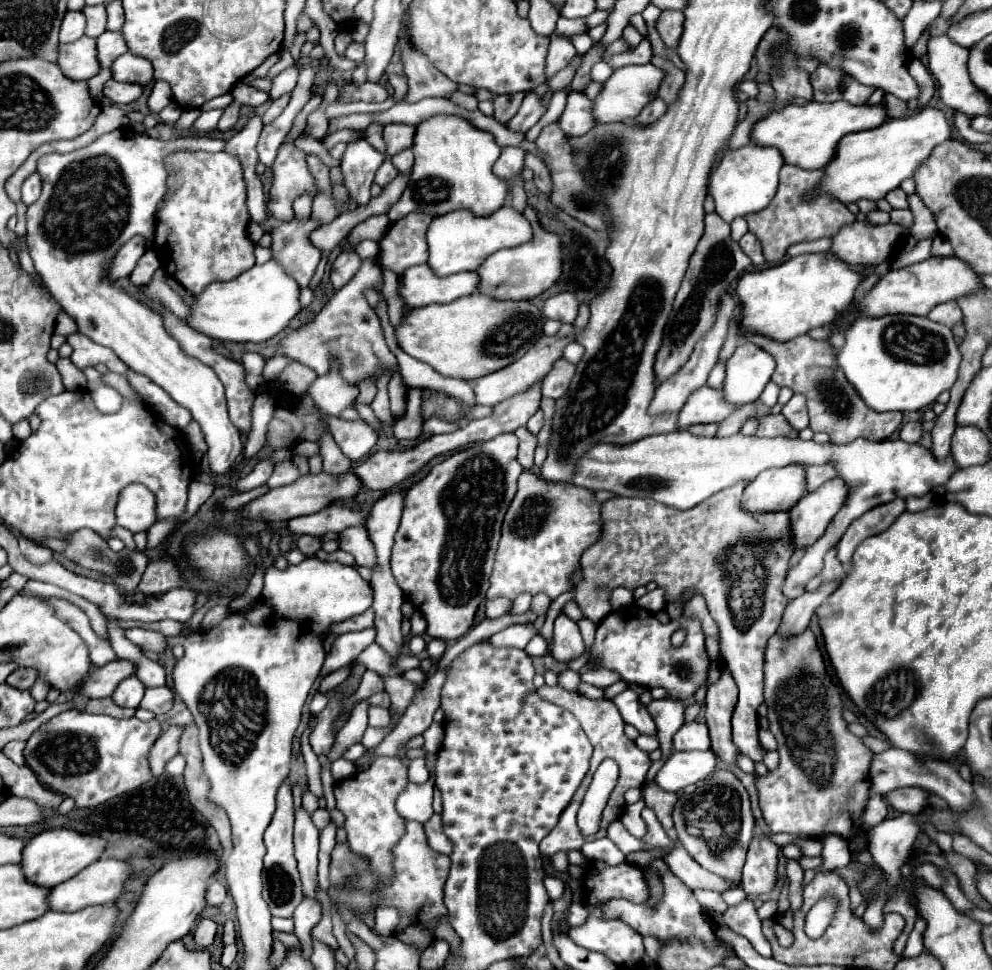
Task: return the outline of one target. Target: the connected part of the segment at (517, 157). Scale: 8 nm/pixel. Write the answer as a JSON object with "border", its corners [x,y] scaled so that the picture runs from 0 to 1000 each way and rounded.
{"border":[[[517,151],[507,153],[505,161],[497,171],[497,179],[509,188],[519,186],[519,181],[523,181],[527,175],[527,161],[529,161],[527,153],[517,153]]]}

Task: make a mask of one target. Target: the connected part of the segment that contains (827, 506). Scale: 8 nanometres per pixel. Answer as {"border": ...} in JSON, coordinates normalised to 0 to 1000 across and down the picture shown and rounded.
{"border":[[[848,493],[832,497],[826,505],[811,509],[797,524],[797,542],[799,542],[799,561],[801,565],[818,563],[834,544],[838,534],[852,520],[854,501]]]}

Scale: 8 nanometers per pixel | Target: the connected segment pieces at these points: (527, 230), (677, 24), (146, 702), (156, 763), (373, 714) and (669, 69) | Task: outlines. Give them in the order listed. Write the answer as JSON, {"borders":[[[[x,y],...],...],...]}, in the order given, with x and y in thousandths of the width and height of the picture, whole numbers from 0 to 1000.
{"borders":[[[[505,212],[493,223],[479,223],[473,216],[459,216],[449,223],[441,223],[432,233],[432,274],[436,274],[436,278],[441,278],[445,285],[461,282],[467,278],[481,278],[497,260],[525,254],[535,245],[537,235],[533,227],[515,212]]],[[[682,10],[666,12],[666,16],[662,21],[662,31],[664,31],[664,37],[670,43],[670,47],[682,49],[684,39],[689,35],[689,23],[691,23],[689,12],[682,12]]],[[[162,707],[162,709],[148,709],[146,711],[146,718],[144,718],[144,724],[142,724],[142,730],[148,730],[156,736],[166,736],[174,730],[174,711],[168,709],[168,707]]],[[[170,748],[156,765],[154,775],[150,779],[154,800],[162,800],[166,794],[166,788],[178,777],[180,773],[180,761],[184,757],[184,748]]],[[[374,728],[371,733],[371,747],[376,751],[390,751],[394,746],[390,730],[384,728]]],[[[658,58],[658,66],[666,68],[672,74],[672,80],[670,80],[670,85],[668,85],[666,93],[664,93],[664,99],[672,109],[676,109],[682,103],[686,89],[691,87],[691,76],[684,70],[680,70],[674,62],[666,60],[666,58]]]]}

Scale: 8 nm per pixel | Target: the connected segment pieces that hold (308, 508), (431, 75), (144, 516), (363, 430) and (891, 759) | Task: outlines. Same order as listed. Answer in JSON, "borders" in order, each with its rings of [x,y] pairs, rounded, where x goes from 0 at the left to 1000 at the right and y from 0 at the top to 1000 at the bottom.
{"borders":[[[[328,487],[307,489],[307,491],[301,491],[295,499],[271,505],[267,511],[255,515],[253,520],[249,520],[243,526],[243,532],[259,534],[259,536],[291,536],[291,534],[299,534],[299,532],[307,532],[307,530],[318,530],[318,528],[326,526],[328,522],[336,520],[338,515],[358,513],[364,505],[366,505],[364,495],[356,487],[342,489],[342,491],[328,489]]],[[[408,27],[404,31],[402,47],[406,54],[404,56],[406,74],[412,82],[412,93],[406,99],[408,105],[422,105],[424,101],[430,101],[430,99],[449,101],[461,93],[461,87],[457,82],[445,76],[424,54],[420,54],[418,47],[414,47],[414,43],[408,39]]],[[[130,499],[122,505],[118,518],[118,542],[130,544],[132,548],[150,546],[156,536],[156,511],[146,505],[144,499]]],[[[330,431],[330,437],[340,460],[354,476],[368,472],[380,456],[380,447],[368,433],[352,435],[344,431]]],[[[896,771],[896,773],[880,779],[878,804],[880,804],[878,819],[894,819],[898,814],[912,812],[912,810],[928,810],[928,812],[949,821],[961,835],[973,835],[981,829],[981,810],[979,810],[979,806],[969,802],[967,794],[961,788],[945,786],[941,781],[934,781],[930,786],[922,777],[918,777],[914,773],[906,773],[906,771]]]]}

